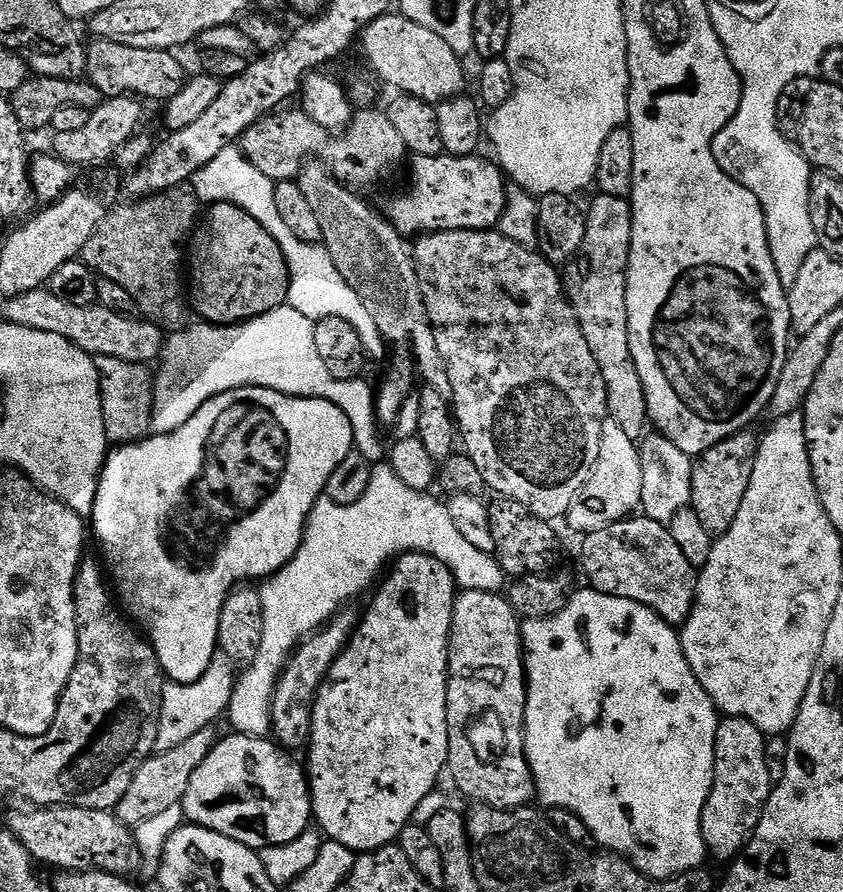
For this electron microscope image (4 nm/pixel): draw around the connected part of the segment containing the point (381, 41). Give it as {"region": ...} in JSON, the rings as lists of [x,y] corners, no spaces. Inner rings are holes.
{"region":[[[389,14],[370,22],[362,33],[364,54],[377,74],[400,94],[416,96],[433,106],[451,96],[459,96],[464,88],[464,64],[461,53],[426,26],[402,14]]]}

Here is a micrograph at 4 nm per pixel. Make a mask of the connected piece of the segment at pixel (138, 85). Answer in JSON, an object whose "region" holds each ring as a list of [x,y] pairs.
{"region":[[[96,38],[88,44],[86,76],[94,86],[98,86],[101,97],[104,98],[131,94],[145,101],[167,102],[186,83],[184,68],[176,56],[179,55],[172,50],[138,50],[138,46],[122,46],[118,42]]]}

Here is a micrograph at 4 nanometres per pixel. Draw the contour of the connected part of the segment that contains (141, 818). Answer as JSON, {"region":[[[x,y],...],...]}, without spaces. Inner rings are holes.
{"region":[[[215,727],[198,730],[186,742],[178,742],[169,752],[157,751],[148,757],[148,761],[134,774],[134,782],[126,794],[122,794],[120,803],[114,811],[123,824],[135,826],[146,822],[146,818],[154,818],[161,810],[181,803],[186,794],[186,786],[190,786],[190,778],[194,778],[194,770],[206,762],[210,750],[218,742]]]}

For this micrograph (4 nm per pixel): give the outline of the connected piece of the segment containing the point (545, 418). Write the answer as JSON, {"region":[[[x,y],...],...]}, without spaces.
{"region":[[[498,230],[429,232],[415,241],[414,255],[426,314],[428,321],[432,323],[436,349],[442,354],[448,371],[450,403],[467,454],[477,463],[487,487],[492,492],[494,490],[501,497],[522,502],[536,516],[546,521],[556,522],[559,516],[560,519],[567,517],[574,498],[583,493],[584,484],[594,470],[594,462],[598,462],[598,450],[602,446],[602,426],[604,421],[609,419],[609,414],[608,391],[602,370],[598,366],[598,358],[594,358],[594,350],[590,350],[590,342],[586,342],[586,334],[582,334],[582,326],[578,322],[576,311],[572,309],[572,303],[568,300],[557,265],[551,264],[529,245],[519,244]]]}

